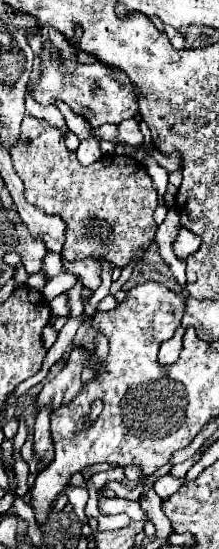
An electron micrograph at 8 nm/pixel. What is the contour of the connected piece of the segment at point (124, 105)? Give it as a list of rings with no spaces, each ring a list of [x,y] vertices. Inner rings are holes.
[[[45,49],[41,51],[41,59],[43,59],[43,79],[29,85],[37,103],[51,105],[51,103],[55,103],[55,99],[63,99],[75,113],[87,117],[87,121],[93,127],[99,127],[103,123],[117,125],[123,119],[131,119],[135,115],[135,111],[137,111],[135,89],[123,71],[117,71],[117,75],[115,75],[113,69],[105,67],[103,63],[99,63],[99,61],[79,63],[75,55],[69,59],[51,61],[49,53]],[[95,83],[99,85],[97,91],[93,89]]]

